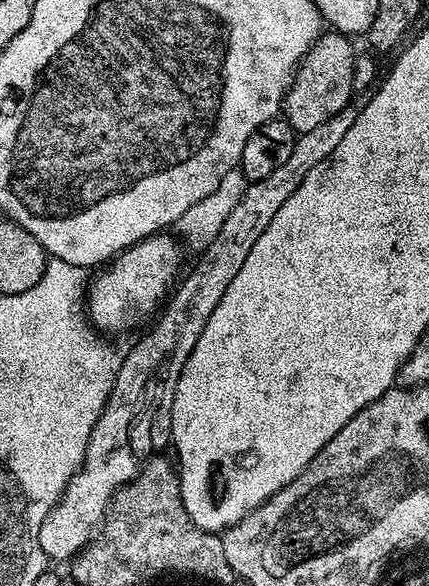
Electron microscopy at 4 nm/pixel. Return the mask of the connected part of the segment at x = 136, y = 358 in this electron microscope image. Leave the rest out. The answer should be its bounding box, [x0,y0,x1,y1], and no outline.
[38,107,356,562]

